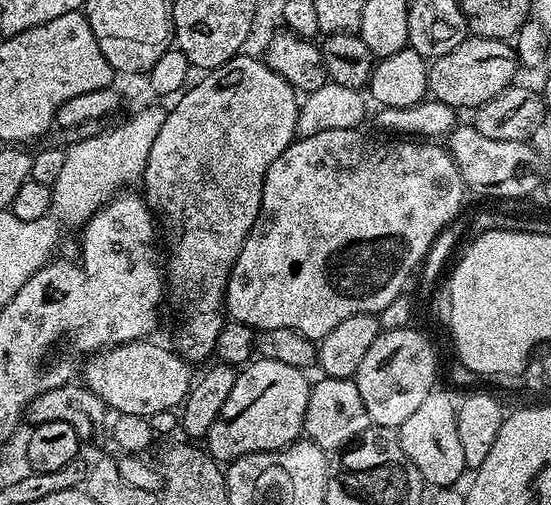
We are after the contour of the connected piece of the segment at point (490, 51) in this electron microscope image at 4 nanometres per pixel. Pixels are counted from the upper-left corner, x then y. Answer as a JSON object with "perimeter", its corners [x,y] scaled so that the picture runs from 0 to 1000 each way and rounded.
{"perimeter":[[[851,69],[824,99],[779,121],[777,190],[788,200],[811,204],[826,220],[838,220],[837,216],[864,220],[877,204],[884,204],[884,196],[898,196],[898,188],[906,188],[906,180],[913,180],[924,168],[933,166],[936,152],[931,150],[936,149],[938,137],[942,139],[938,99],[926,83]]]}

